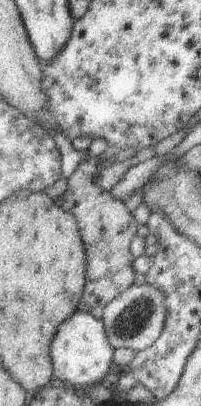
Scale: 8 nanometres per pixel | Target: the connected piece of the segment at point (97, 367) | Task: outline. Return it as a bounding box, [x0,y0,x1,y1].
[52,311,115,389]

